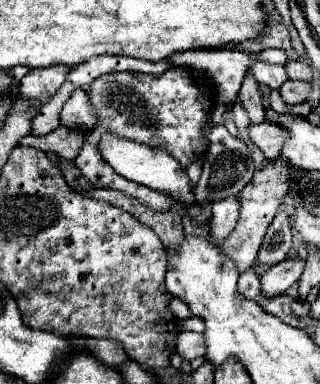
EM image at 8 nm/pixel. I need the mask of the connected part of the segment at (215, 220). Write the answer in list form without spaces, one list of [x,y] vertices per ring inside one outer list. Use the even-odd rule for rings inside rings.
[[[228,197],[224,201],[216,201],[212,205],[212,221],[208,225],[208,235],[212,241],[226,239],[238,221],[238,205],[236,197]]]

